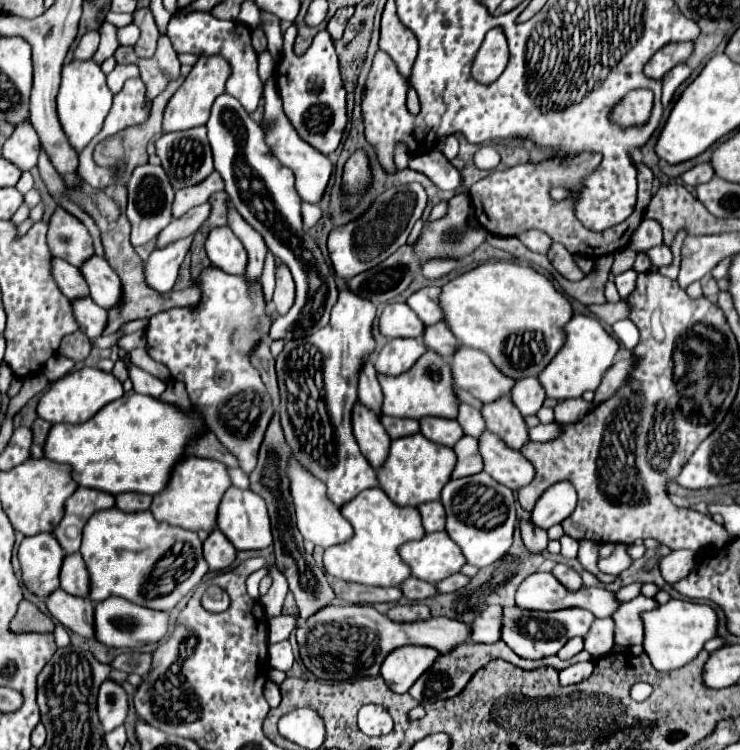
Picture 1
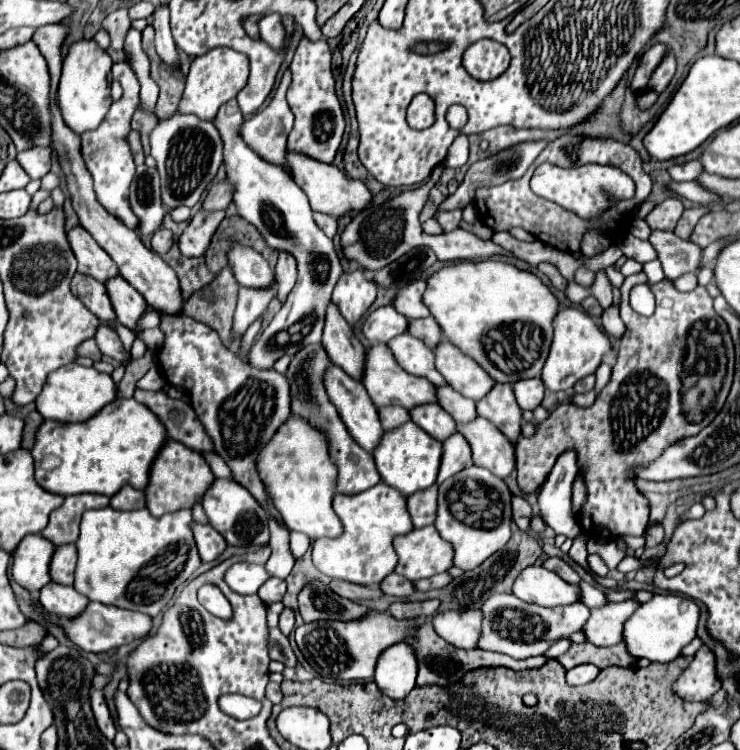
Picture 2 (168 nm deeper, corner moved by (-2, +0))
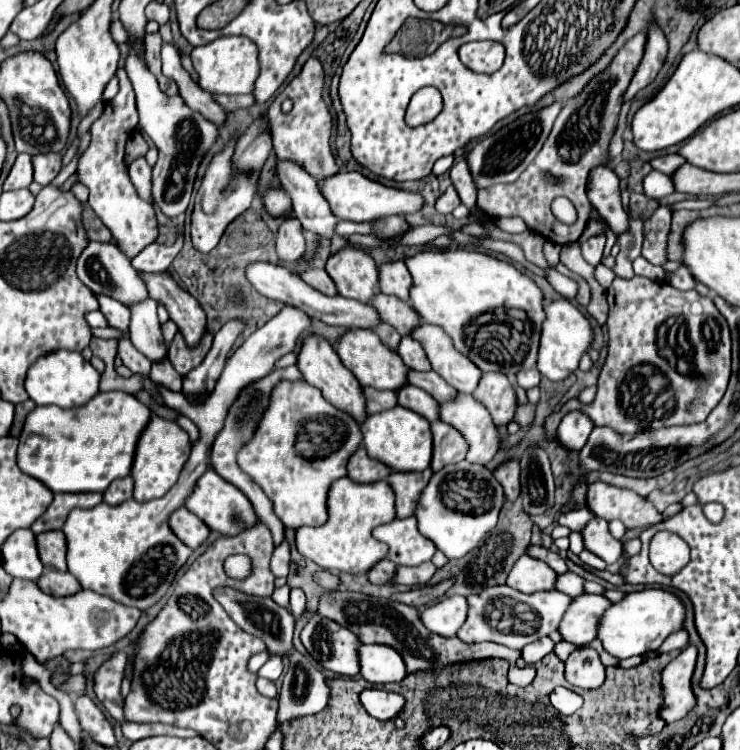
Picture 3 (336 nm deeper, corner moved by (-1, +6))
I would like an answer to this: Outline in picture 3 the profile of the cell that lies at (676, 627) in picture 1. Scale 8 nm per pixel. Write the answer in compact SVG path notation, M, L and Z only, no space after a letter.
M643 589L625 595L623 601L613 603L611 609L607 609L607 615L603 615L603 621L599 623L597 637L603 641L605 651L619 659L627 659L657 651L671 633L683 629L683 621L685 603L675 593L665 589Z

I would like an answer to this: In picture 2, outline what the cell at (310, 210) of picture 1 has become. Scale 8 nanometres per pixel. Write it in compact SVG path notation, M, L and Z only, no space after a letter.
M314 213L314 221L316 221L316 225L318 225L330 239L336 235L336 231L338 231L338 223L336 223L334 217L330 217L330 215L322 215L322 213Z

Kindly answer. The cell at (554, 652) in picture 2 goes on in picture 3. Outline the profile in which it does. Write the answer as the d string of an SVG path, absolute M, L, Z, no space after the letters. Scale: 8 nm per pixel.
M543 637L543 639L539 639L539 641L535 641L535 643L527 645L527 647L523 647L521 653L523 653L523 659L525 659L529 665L533 665L533 663L541 661L547 653L551 653L553 647L555 647L555 643L553 643L549 637Z

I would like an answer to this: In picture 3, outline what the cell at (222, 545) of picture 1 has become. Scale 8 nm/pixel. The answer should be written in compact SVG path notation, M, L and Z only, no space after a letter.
M179 507L171 517L169 517L169 525L175 531L177 537L181 537L183 543L187 543L191 549L197 549L199 545L203 545L209 537L209 527L197 517L193 515L189 509Z

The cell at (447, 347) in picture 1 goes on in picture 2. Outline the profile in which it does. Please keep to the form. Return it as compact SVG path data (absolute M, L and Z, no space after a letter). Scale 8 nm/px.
M432 317L426 319L408 319L408 333L420 341L424 341L430 349L434 349L440 343L440 327L436 321L432 321Z

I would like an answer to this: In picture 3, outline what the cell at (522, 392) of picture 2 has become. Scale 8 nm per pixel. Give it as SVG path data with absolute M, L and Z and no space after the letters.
M529 369L529 371L519 371L517 373L517 385L523 387L525 391L537 387L541 381L541 373L537 369Z

